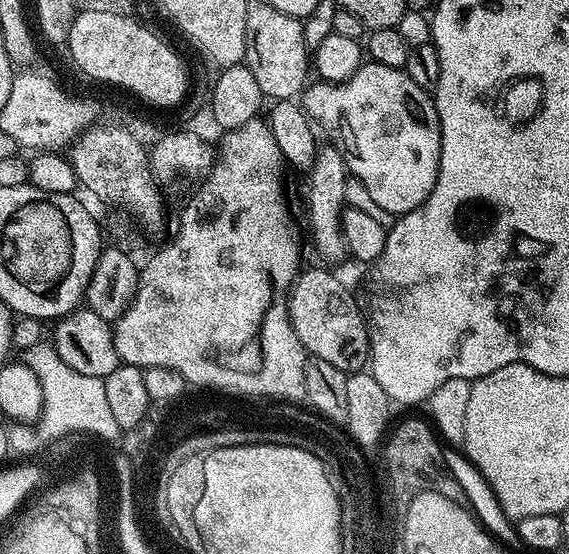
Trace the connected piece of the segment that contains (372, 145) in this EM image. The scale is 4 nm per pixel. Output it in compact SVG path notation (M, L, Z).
M364 62L345 82L312 83L302 93L301 103L303 111L320 129L323 127L327 132L335 132L334 139L342 145L348 173L354 179L363 181L365 190L369 190L369 194L377 201L377 206L402 214L411 212L426 202L437 182L443 135L439 132L439 115L432 93L417 86L417 82L409 78L406 70Z

